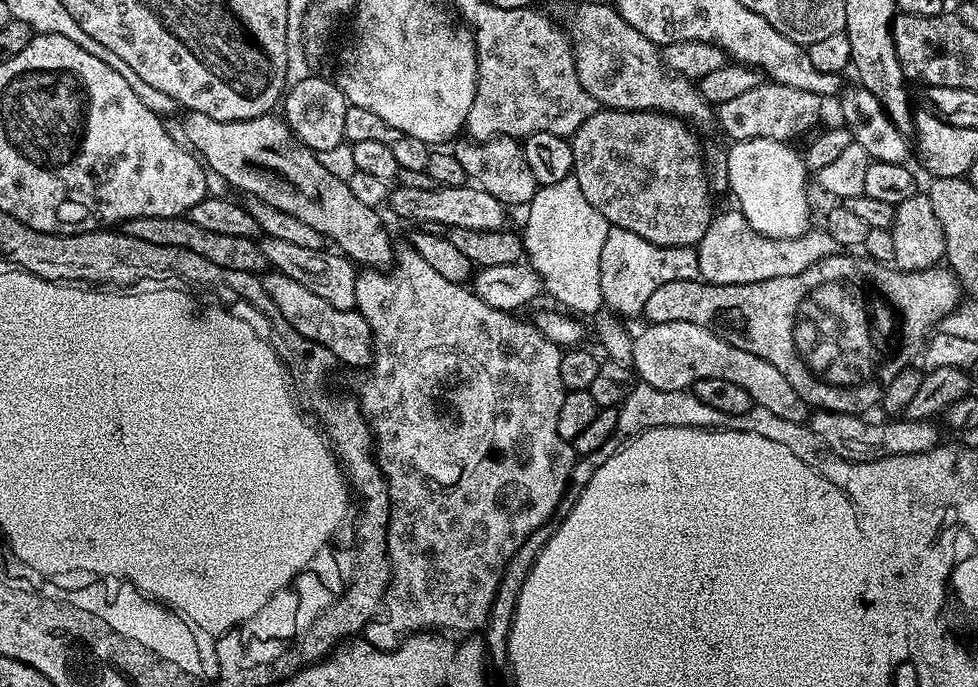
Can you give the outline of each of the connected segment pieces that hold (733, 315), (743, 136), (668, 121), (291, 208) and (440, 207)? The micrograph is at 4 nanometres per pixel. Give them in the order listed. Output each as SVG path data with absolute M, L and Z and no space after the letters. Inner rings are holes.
M864 254L840 255L844 256L828 256L794 277L770 278L753 284L716 285L700 280L668 282L650 296L646 316L654 324L681 320L715 326L745 352L768 360L800 390L809 389L809 380L808 376L804 376L804 368L800 368L800 360L796 360L796 356L808 356L808 360L812 360L812 348L816 348L816 356L820 356L820 364L824 364L824 368L836 368L836 376L844 376L844 380L848 380L848 376L860 376L860 380L864 380L864 388L819 388L814 392L819 407L860 414L863 408L876 408L882 396L876 384L872 384L868 368L876 368L876 364L884 364L884 368L888 368L888 364L903 364L907 369L913 363L912 359L925 351L926 341L933 335L934 329L960 308L962 287L947 267L937 266L919 272L919 279L926 284L928 291L928 324L924 324L924 320L916 316L916 308L904 308L904 304L897 299L896 274L899 268L878 264ZM868 276L884 276L884 288L892 287L892 304L896 304L900 316L900 320L896 316L888 320L888 316L884 316L884 308L876 308L876 352L872 352L872 340L868 340L868 328L864 328L864 312L860 312L864 304L860 304L860 292L856 292L856 288L860 288L860 280L868 280ZM836 312L844 312L844 332L848 332L848 336L844 336L844 344L848 344L848 348L844 348L844 356L840 356L840 344L836 344L832 336L828 336L828 344L824 344L824 340L816 340L816 324L824 324L824 320L828 320L828 324L836 324Z
M763 82L756 89L720 104L714 112L718 128L729 136L729 141L770 138L785 142L795 141L795 136L808 132L820 120L821 97L810 90L794 90L794 86L782 86L775 82Z
M597 110L570 137L572 170L586 202L608 219L614 228L625 228L648 242L667 248L691 248L700 243L714 212L708 209L708 178L704 175L705 153L689 125L667 112L621 112Z
M188 112L183 117L186 126L187 137L192 143L191 151L209 169L212 168L234 188L242 192L249 192L249 197L266 202L286 214L294 214L294 218L299 218L306 222L306 226L314 226L314 230L324 233L329 241L337 244L339 251L353 262L359 262L372 270L384 270L393 263L394 247L392 240L388 237L388 232L384 229L384 224L380 221L380 212L370 206L362 206L354 194L350 194L348 184L339 180L334 174L330 174L320 164L317 153L310 148L305 148L283 119L275 115L259 116L249 120L235 120L234 122L218 122L214 118L206 118L206 114Z
M399 186L391 189L386 201L387 207L392 207L396 216L404 220L417 220L420 226L436 226L445 224L445 229L466 228L468 230L498 230L504 228L504 212L506 205L498 202L489 192L479 186L465 186L463 188L442 188L434 190L410 190Z

